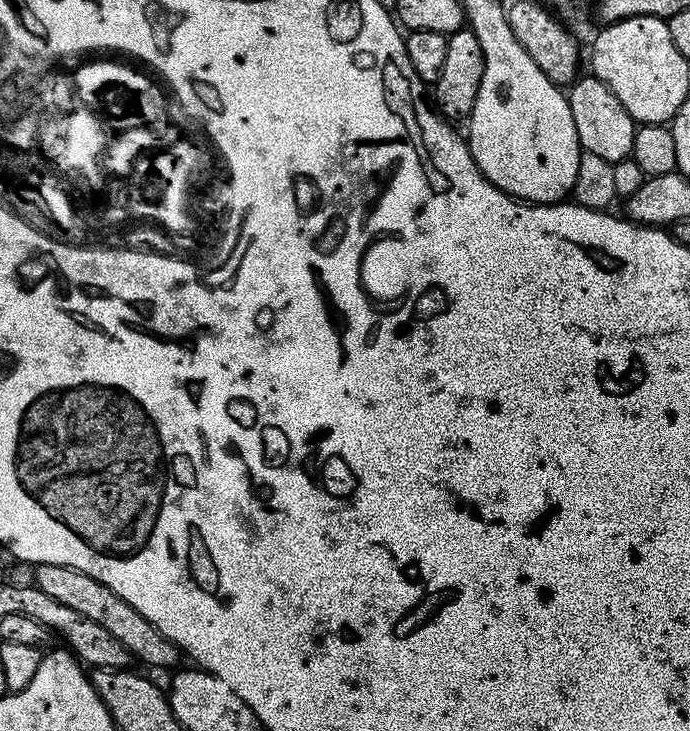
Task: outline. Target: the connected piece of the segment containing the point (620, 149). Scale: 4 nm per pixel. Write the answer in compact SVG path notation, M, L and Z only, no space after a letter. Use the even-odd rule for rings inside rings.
M584 74L567 89L566 95L570 118L574 118L574 130L578 130L578 142L583 151L598 154L598 158L606 158L606 162L611 164L631 157L638 124L632 119L626 106L618 102L618 94L614 94L614 90L606 86L606 82L591 74Z

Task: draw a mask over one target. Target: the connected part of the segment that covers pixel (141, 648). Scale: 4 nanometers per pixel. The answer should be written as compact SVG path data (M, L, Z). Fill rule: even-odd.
M38 564L34 568L34 583L38 590L44 591L57 602L70 606L70 610L78 610L78 614L90 618L90 622L98 622L102 630L110 630L110 634L114 634L114 638L118 638L118 642L126 646L131 656L137 661L141 660L141 665L175 669L176 663L182 660L180 649L174 642L170 642L170 638L166 638L150 622L146 622L146 618L142 618L142 614L138 614L138 610L134 610L130 602L122 602L122 598L118 598L118 594L114 594L110 586L102 586L102 582L90 578L90 574L82 574L77 568L70 566Z

